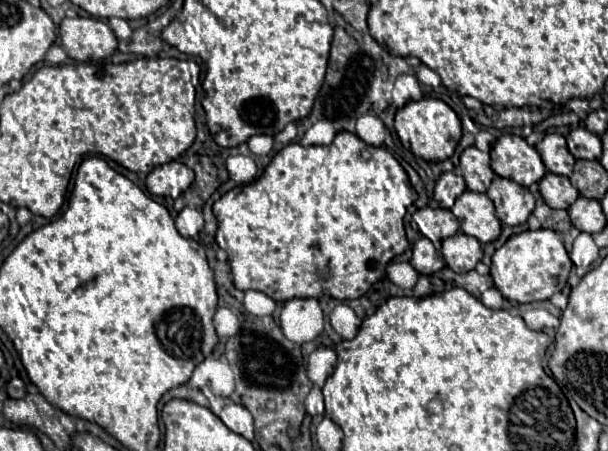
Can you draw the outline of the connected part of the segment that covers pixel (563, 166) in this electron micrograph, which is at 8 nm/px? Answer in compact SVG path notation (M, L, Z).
M549 133L549 135L543 137L541 143L535 145L535 149L539 151L539 155L541 155L541 159L543 159L543 163L545 163L549 173L565 175L565 177L569 177L573 173L575 159L569 153L563 135Z

